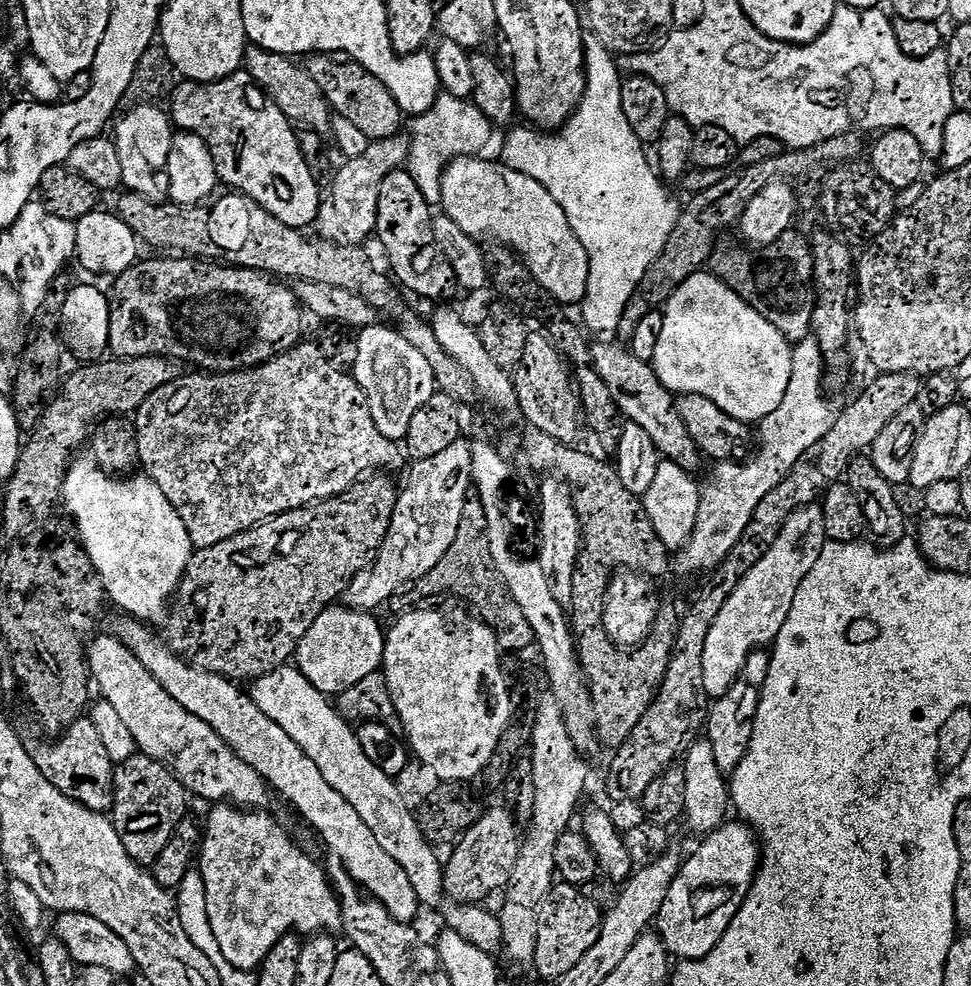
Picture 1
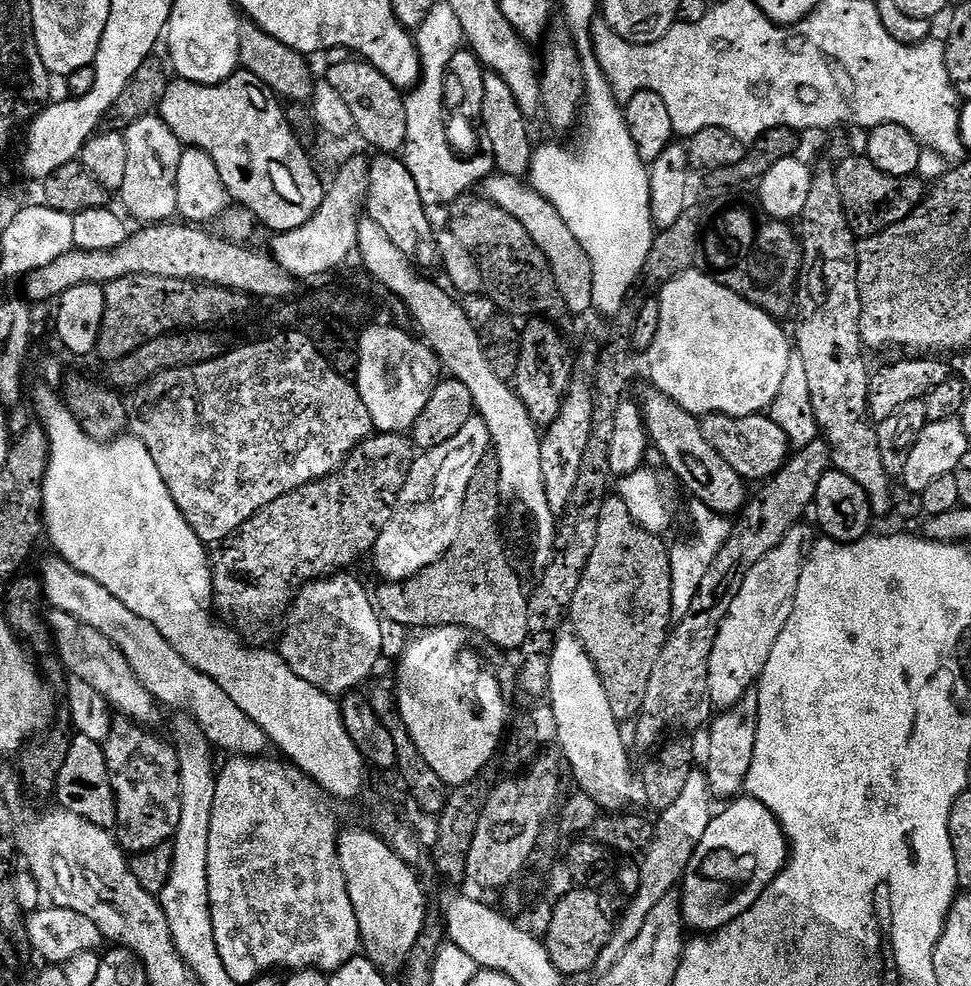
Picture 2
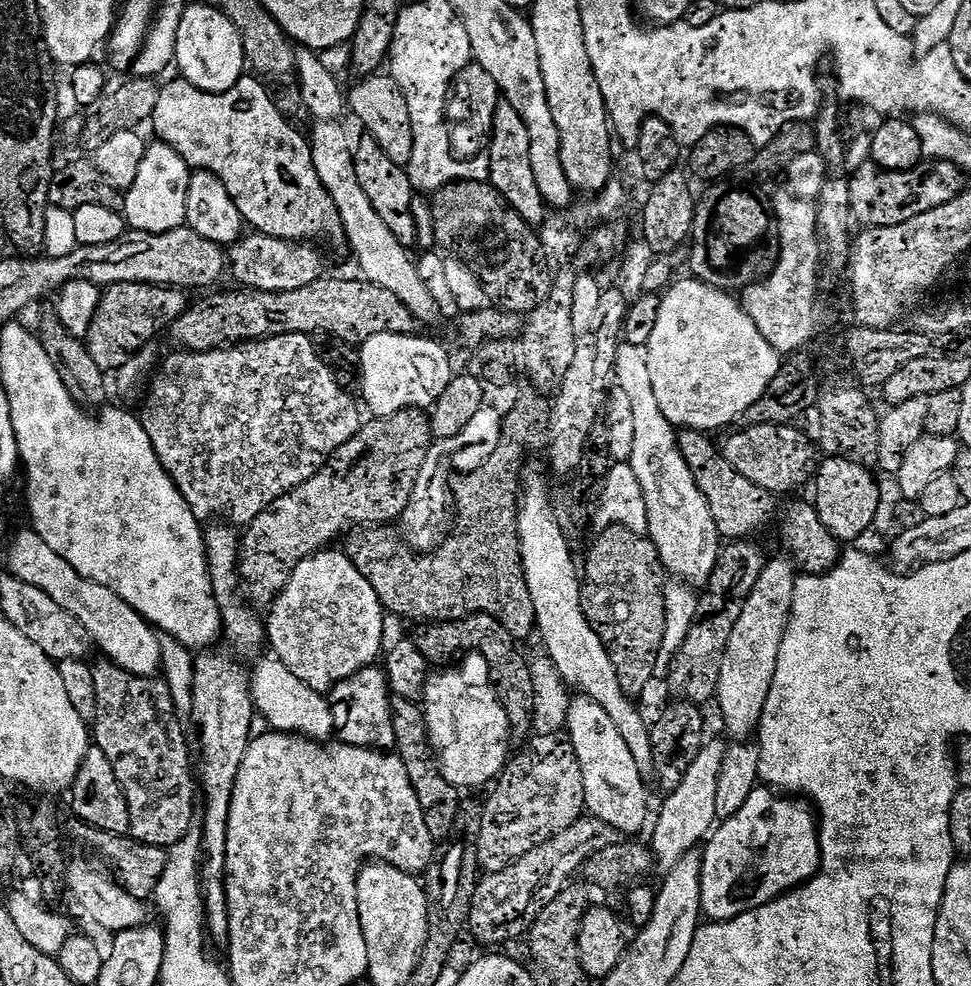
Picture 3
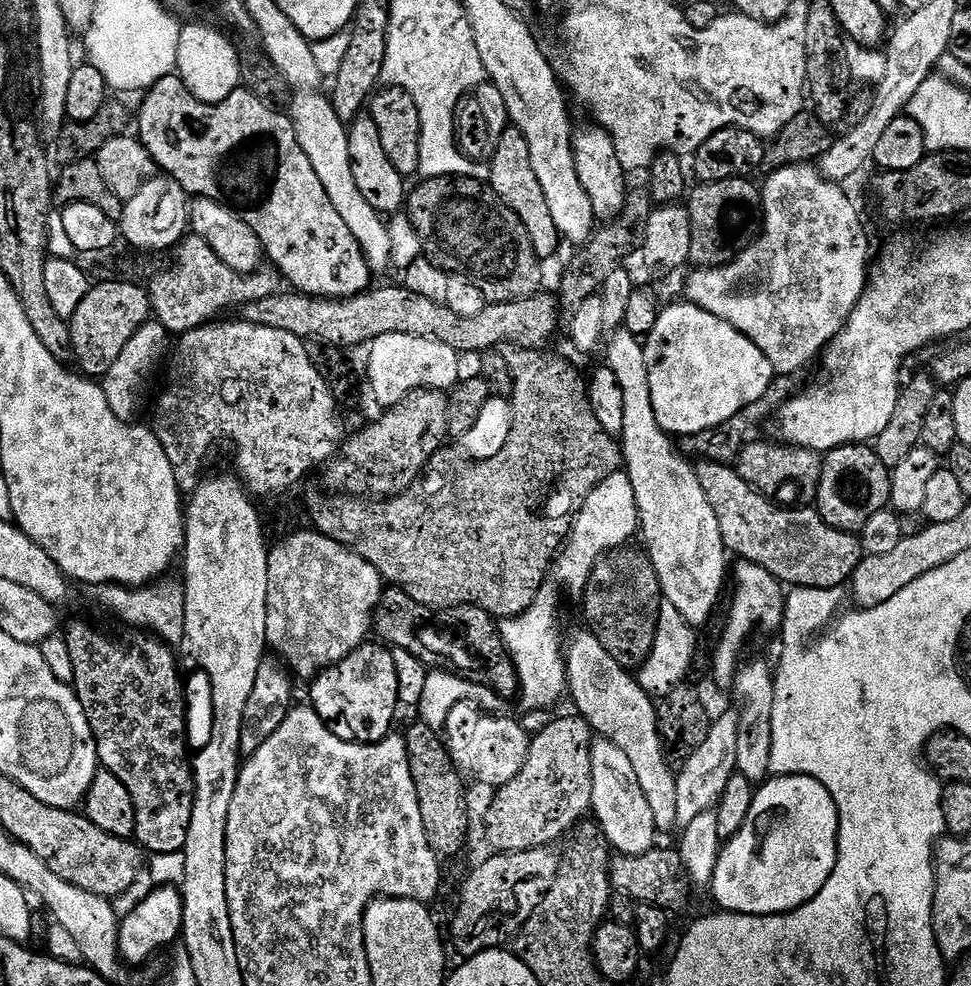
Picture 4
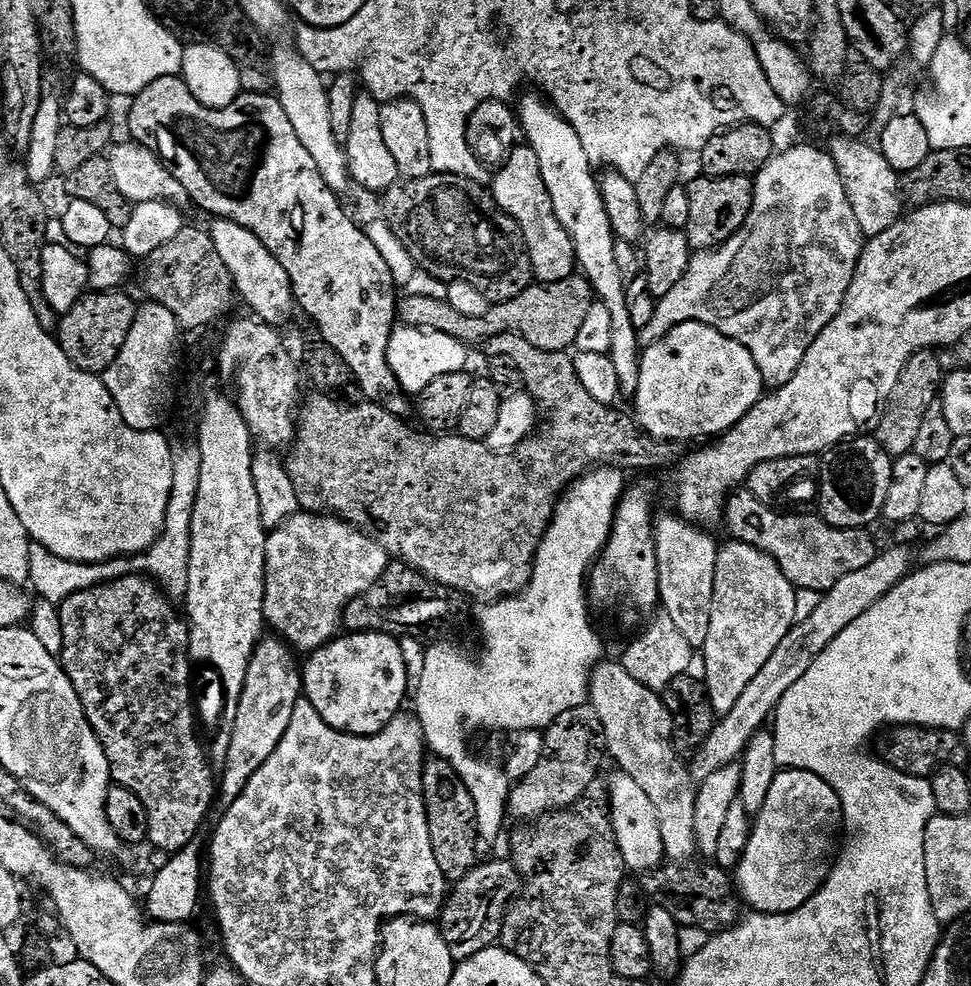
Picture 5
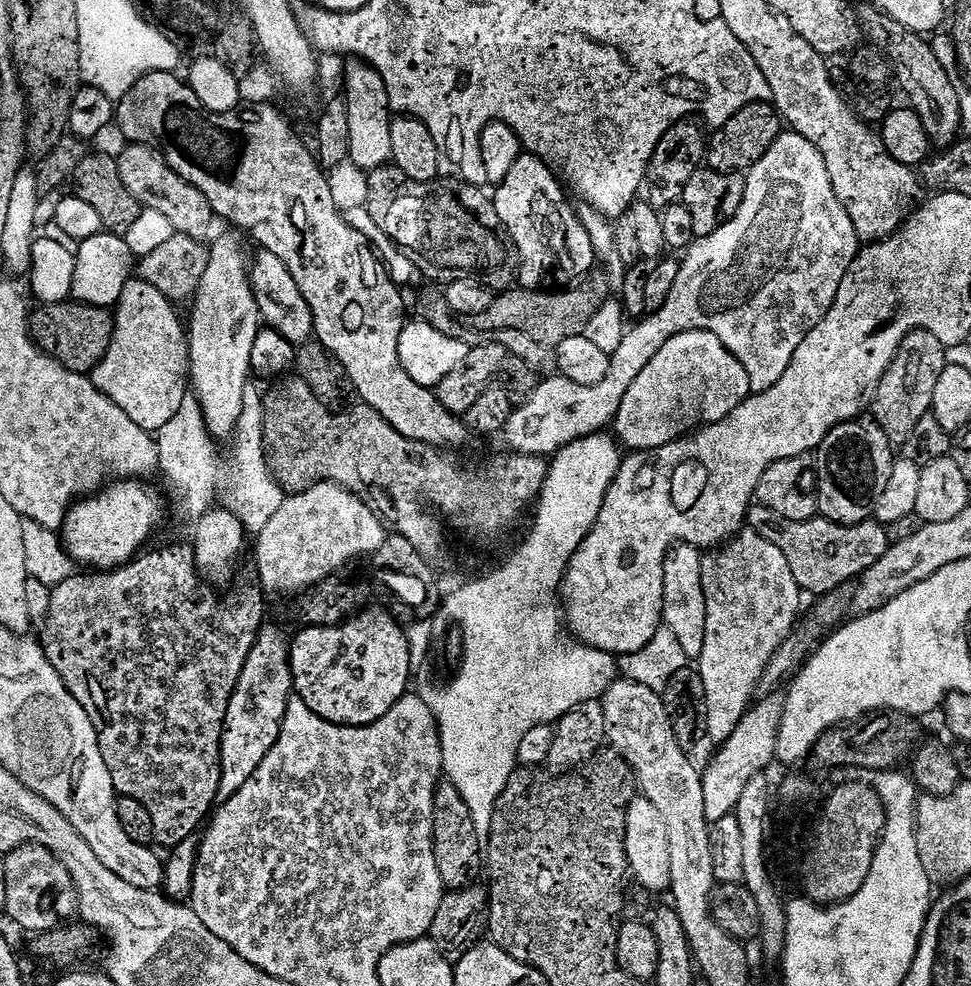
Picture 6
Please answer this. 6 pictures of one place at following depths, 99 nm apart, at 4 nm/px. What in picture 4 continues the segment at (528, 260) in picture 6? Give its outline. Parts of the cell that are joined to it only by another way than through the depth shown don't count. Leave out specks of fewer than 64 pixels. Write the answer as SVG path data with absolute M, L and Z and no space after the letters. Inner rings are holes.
M511 126L502 134L498 142L498 150L494 150L490 161L492 180L490 186L518 214L518 218L526 226L530 234L530 242L540 257L548 258L560 248L562 237L558 226L554 226L554 218L550 214L550 205L546 202L546 194L542 194L542 186L538 186L538 174L534 174L534 166L530 163L530 146L518 129Z

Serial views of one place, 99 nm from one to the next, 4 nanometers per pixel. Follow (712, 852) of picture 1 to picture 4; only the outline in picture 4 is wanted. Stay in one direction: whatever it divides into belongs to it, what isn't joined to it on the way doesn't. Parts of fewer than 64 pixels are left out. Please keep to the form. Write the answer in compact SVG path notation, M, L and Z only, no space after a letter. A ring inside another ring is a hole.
M772 776L763 781L755 789L753 804L750 806L749 814L746 816L744 824L733 837L725 839L720 849L720 857L718 858L718 866L714 870L714 878L710 885L712 896L717 900L719 907L726 912L737 912L738 914L750 914L751 916L773 916L779 912L793 912L796 908L801 908L806 902L810 902L822 890L822 886L826 886L826 882L830 878L830 874L836 865L838 858L838 806L834 802L834 798L830 794L830 790L826 790L826 786L822 786L822 782L818 782L818 778L813 776Z

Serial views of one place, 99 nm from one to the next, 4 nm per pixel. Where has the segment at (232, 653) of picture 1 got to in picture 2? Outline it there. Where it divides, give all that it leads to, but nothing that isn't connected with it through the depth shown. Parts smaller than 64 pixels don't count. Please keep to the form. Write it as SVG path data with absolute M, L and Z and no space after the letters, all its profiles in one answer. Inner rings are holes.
M399 432L373 434L345 457L338 471L270 502L254 518L250 518L233 535L223 541L220 557L211 565L214 608L235 631L252 646L268 646L278 636L276 623L289 614L300 589L312 581L348 570L355 560L373 551L379 535L391 522L399 495L406 486L414 459L414 445L407 435Z

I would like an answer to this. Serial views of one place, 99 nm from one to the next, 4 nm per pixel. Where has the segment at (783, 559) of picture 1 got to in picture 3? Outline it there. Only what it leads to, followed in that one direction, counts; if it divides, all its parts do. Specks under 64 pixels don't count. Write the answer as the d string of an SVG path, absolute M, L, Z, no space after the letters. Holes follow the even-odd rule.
M769 559L764 565L758 582L754 582L754 590L746 598L742 606L742 614L734 625L734 634L730 634L730 646L726 646L726 654L722 658L722 669L719 674L719 685L714 697L715 703L720 703L720 716L724 719L724 728L728 731L727 739L732 742L744 742L748 736L760 727L760 719L766 706L766 698L772 689L774 674L778 666L778 654L782 646L784 631L788 629L788 619L792 613L794 602L794 586L798 579L798 569L791 559Z

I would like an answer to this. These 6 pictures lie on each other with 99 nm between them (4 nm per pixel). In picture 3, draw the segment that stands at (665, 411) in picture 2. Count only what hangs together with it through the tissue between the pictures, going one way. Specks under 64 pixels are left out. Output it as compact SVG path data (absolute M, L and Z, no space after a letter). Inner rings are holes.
M684 430L678 437L682 458L686 458L686 466L690 466L690 474L694 474L694 482L710 506L710 514L714 514L721 537L731 542L756 534L752 532L758 531L772 512L773 493L762 490L762 486L754 486L750 478L742 478L742 474L738 474L738 470L726 462L723 451L717 445L716 448L712 445L713 437L709 433Z

